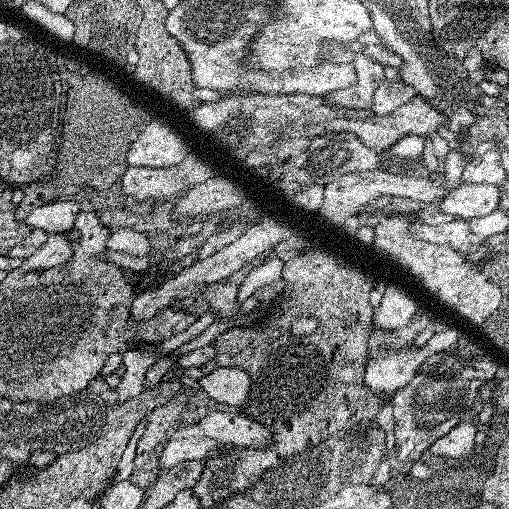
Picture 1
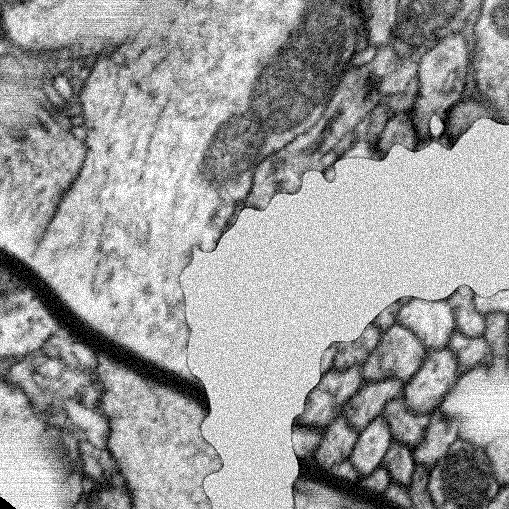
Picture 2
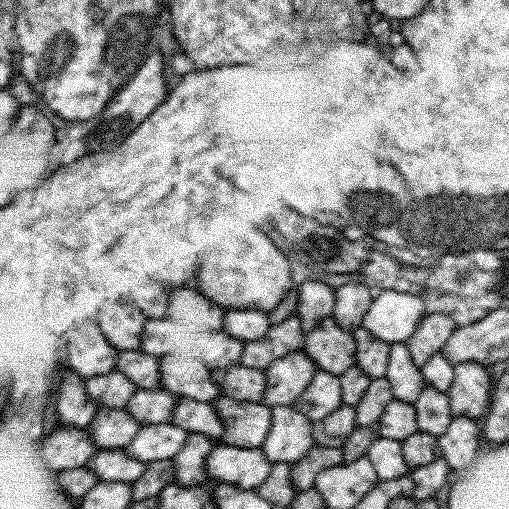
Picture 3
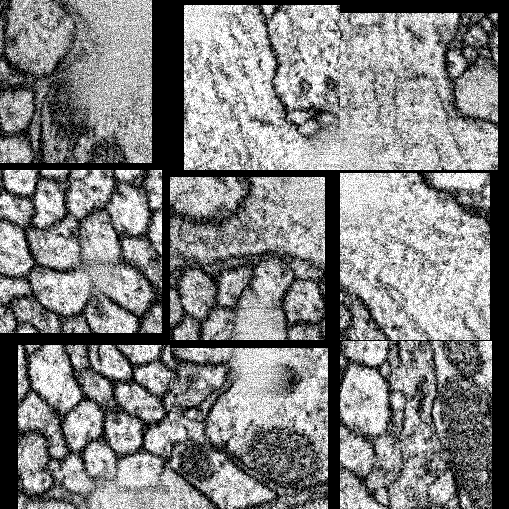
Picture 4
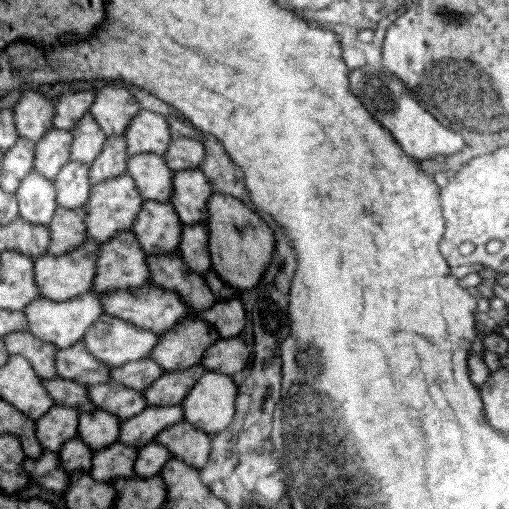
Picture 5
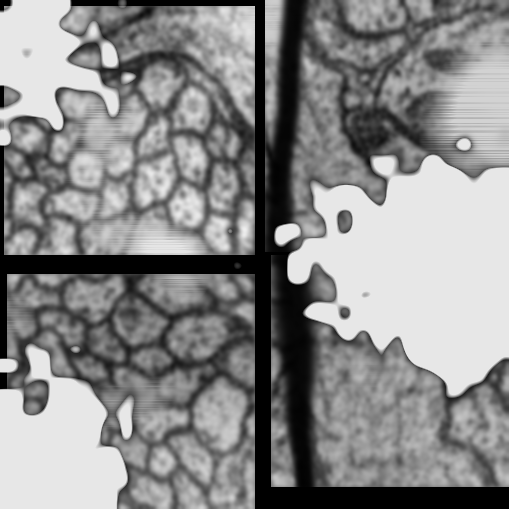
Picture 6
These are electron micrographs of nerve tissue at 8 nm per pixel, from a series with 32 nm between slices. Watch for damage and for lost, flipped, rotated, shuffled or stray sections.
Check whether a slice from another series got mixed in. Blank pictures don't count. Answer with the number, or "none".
1

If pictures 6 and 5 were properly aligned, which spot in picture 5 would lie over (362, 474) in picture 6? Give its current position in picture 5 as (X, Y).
(407, 454)

